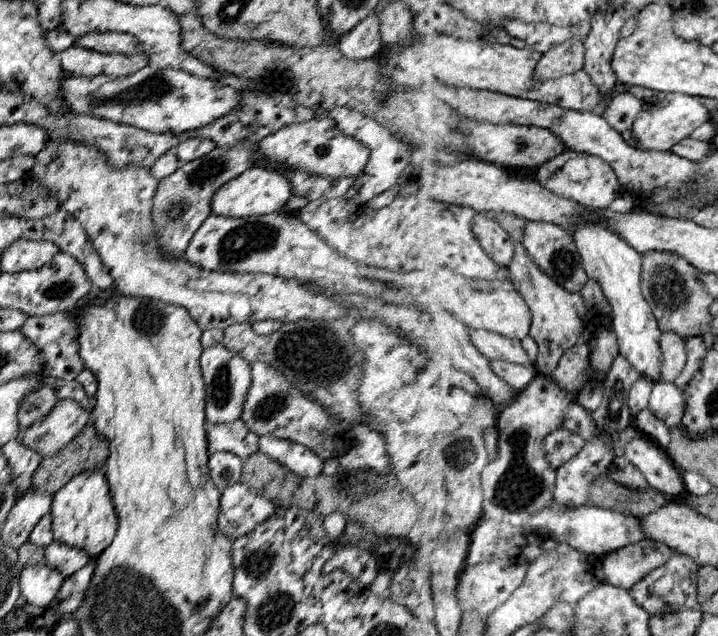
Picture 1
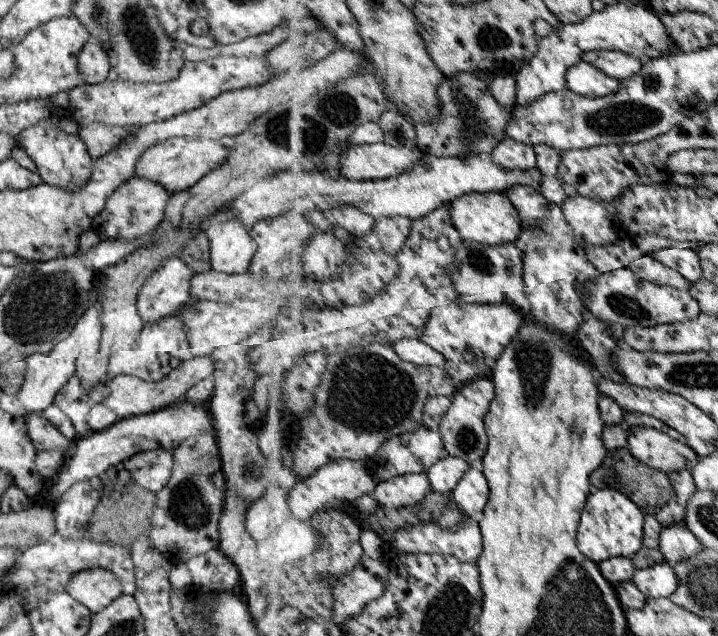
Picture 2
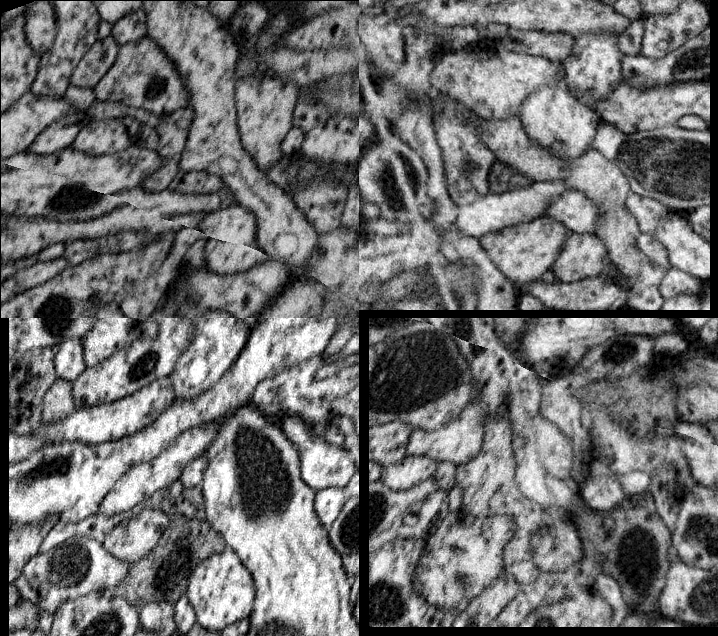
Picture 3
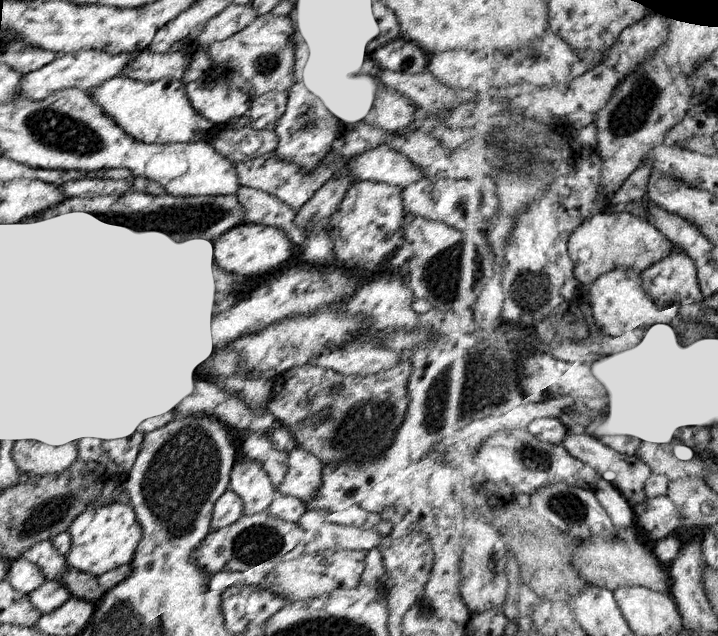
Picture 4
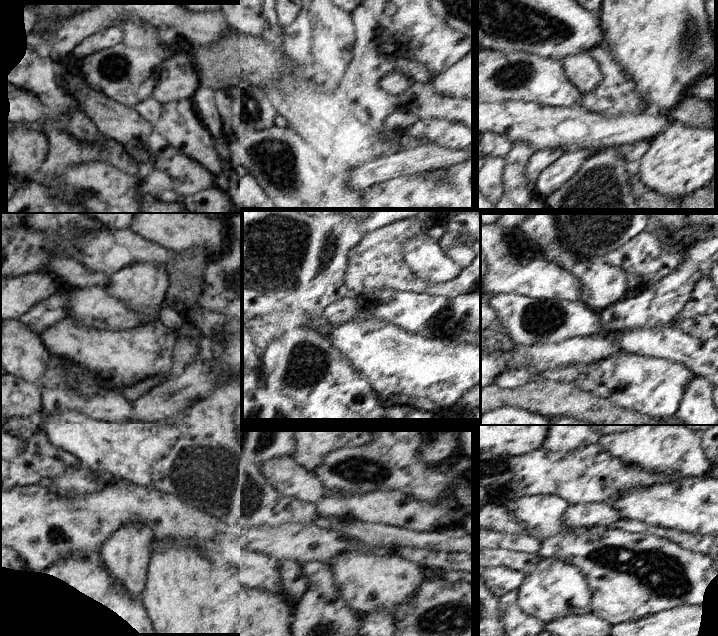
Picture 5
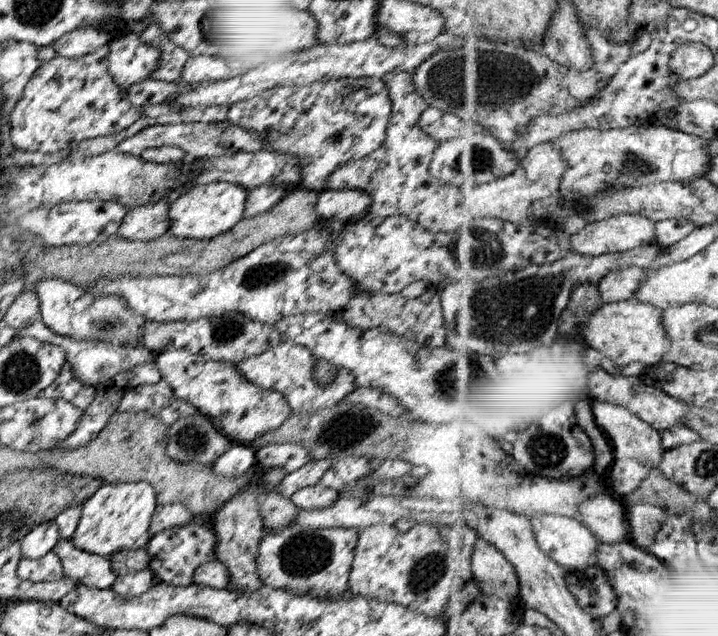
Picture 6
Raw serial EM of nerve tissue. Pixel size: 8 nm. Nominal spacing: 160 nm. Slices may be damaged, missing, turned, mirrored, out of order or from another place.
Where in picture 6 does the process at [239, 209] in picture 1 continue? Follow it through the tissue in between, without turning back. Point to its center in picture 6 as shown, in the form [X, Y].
[204, 212]

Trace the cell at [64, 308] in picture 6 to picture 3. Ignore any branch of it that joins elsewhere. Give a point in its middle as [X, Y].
[70, 362]

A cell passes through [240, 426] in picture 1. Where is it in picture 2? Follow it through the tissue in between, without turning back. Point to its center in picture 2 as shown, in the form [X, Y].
[444, 475]

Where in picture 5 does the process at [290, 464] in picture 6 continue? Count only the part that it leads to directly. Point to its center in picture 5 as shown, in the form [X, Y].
[489, 180]

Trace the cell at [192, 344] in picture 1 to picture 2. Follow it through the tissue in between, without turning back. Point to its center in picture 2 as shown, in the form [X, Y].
[547, 612]

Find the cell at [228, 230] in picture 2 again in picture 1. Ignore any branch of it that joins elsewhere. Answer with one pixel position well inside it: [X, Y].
[498, 244]

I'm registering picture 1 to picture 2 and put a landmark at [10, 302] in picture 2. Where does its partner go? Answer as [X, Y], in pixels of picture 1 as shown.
[704, 272]

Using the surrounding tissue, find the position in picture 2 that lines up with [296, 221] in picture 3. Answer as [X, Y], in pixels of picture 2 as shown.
[422, 226]

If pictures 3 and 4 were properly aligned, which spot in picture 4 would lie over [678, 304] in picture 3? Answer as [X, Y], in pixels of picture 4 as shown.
[672, 499]

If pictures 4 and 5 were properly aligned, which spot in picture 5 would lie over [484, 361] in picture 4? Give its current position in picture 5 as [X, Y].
[281, 265]

